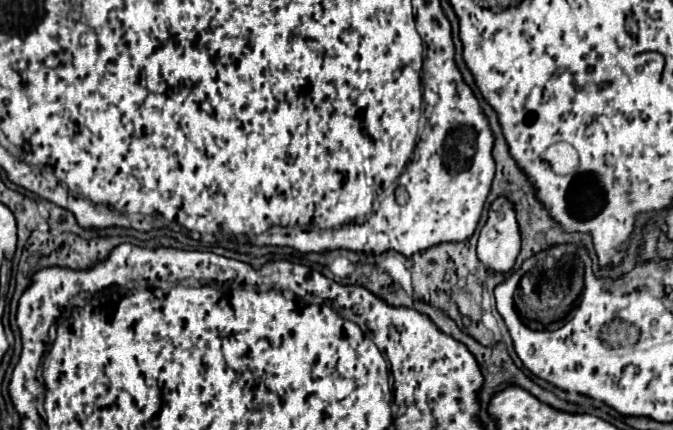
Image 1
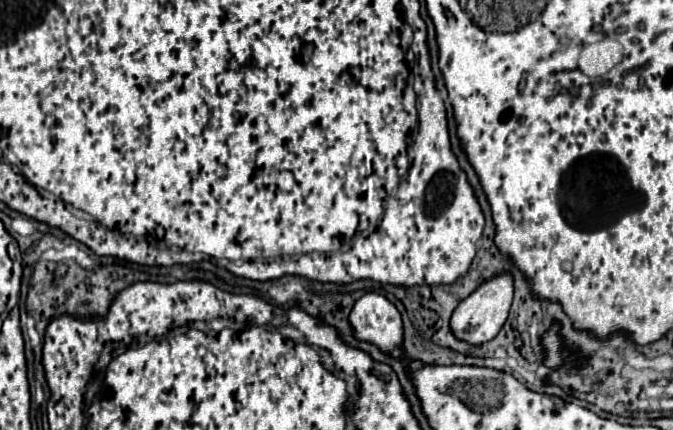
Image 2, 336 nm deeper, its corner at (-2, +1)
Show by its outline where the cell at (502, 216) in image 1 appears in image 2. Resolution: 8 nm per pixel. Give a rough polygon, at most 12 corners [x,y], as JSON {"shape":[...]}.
{"shape":[[508,273],[482,283],[450,317],[456,339],[498,335],[512,303]]}

